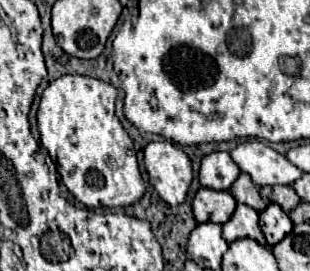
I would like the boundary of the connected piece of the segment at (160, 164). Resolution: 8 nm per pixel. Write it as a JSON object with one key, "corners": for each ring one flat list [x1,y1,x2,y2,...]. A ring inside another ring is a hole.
{"corners":[[169,140,147,144,145,168,149,182,167,204,177,206,185,200,193,180,193,168,191,160,177,144]]}

